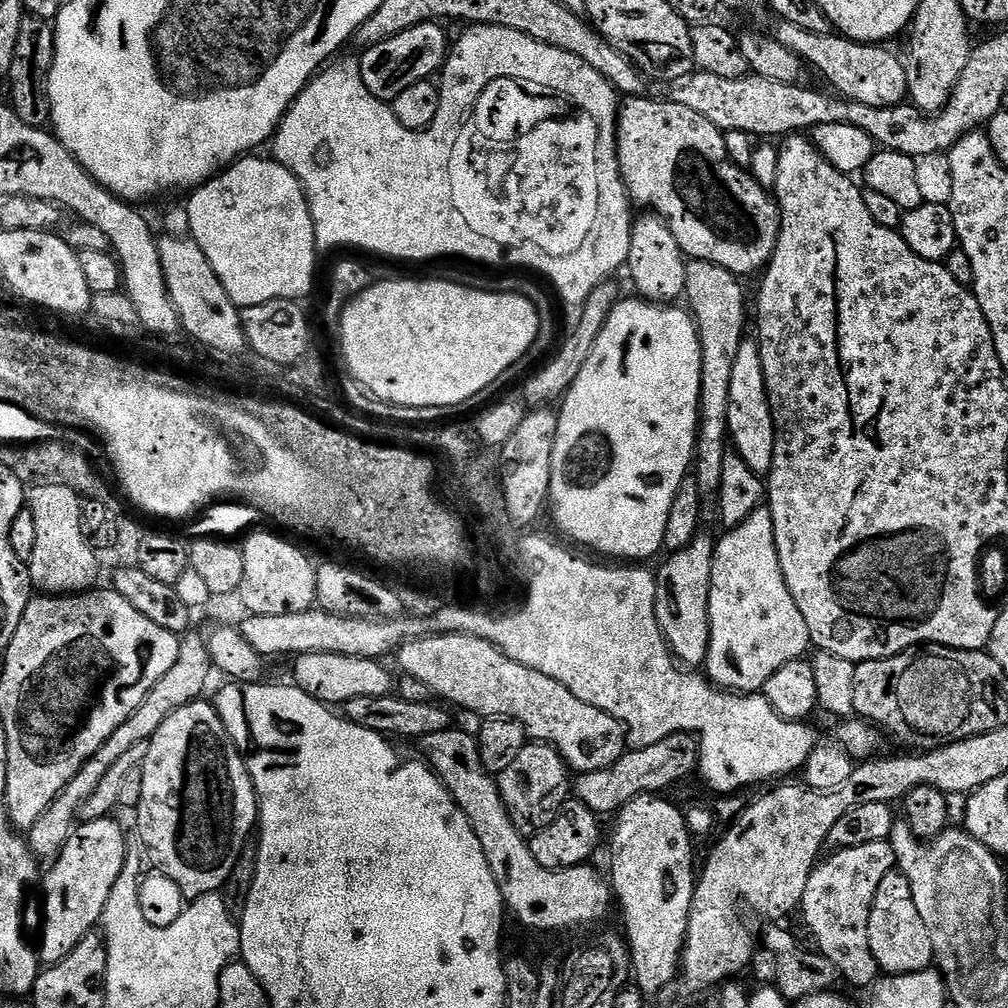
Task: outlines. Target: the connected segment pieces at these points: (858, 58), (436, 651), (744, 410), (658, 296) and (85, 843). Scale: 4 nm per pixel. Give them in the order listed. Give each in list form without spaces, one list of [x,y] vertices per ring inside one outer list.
[[[783,22],[777,25],[774,29],[776,41],[786,50],[799,56],[807,67],[809,64],[814,71],[821,72],[828,79],[827,87],[843,99],[862,102],[862,106],[871,108],[895,108],[896,105],[908,100],[905,61],[899,60],[888,49],[891,47],[859,44],[856,40],[848,40],[835,31],[826,34],[810,34],[810,30],[802,30],[802,26]]]
[[[462,632],[424,634],[419,638],[405,640],[395,653],[394,660],[400,663],[399,671],[403,675],[418,678],[418,682],[426,682],[426,686],[430,686],[432,693],[441,701],[453,700],[458,707],[468,712],[477,712],[480,718],[516,720],[523,726],[529,741],[550,744],[556,748],[573,773],[597,772],[614,766],[618,758],[624,756],[626,733],[624,726],[614,717],[574,698],[574,694],[570,694],[562,682],[554,682],[554,678],[546,678],[546,674],[538,674],[538,670],[530,670],[530,666],[514,662],[496,644],[482,638],[465,636]]]
[[[746,338],[738,346],[738,359],[734,362],[734,375],[730,382],[730,418],[728,435],[731,447],[750,466],[750,470],[767,474],[774,462],[774,442],[776,427],[772,421],[772,411],[768,401],[768,391],[762,370],[760,345],[755,339]]]
[[[644,214],[632,226],[630,238],[630,254],[626,272],[632,275],[632,284],[637,288],[639,295],[653,304],[671,305],[679,301],[686,286],[686,257],[678,246],[678,238],[670,234],[666,222],[655,214]]]
[[[115,819],[85,820],[77,823],[72,830],[72,837],[66,842],[59,856],[51,861],[49,870],[43,877],[44,884],[44,933],[38,943],[38,960],[41,965],[47,966],[62,962],[93,931],[92,928],[101,923],[104,907],[110,898],[110,890],[114,890],[114,882],[118,882],[118,874],[122,874],[122,866],[128,857],[129,837],[124,837],[124,832],[115,824]]]

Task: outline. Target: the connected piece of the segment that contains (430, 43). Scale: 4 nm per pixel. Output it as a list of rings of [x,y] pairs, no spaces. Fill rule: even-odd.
[[[439,23],[419,24],[402,34],[390,36],[380,44],[367,49],[363,53],[364,57],[359,57],[358,60],[362,82],[366,82],[366,90],[370,90],[370,94],[374,94],[374,98],[391,102],[398,94],[402,94],[402,90],[414,86],[414,82],[422,82],[423,80],[435,77],[435,72],[437,75],[443,69],[450,55],[450,39],[448,40],[447,34],[440,28],[443,27]]]

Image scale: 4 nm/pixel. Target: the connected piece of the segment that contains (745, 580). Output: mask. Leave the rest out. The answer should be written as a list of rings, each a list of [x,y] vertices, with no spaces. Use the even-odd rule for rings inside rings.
[[[761,506],[742,522],[742,526],[734,526],[723,533],[725,536],[721,540],[715,541],[716,549],[712,559],[712,577],[710,578],[710,646],[708,647],[708,659],[706,661],[706,675],[717,688],[723,688],[730,692],[741,694],[756,694],[763,689],[764,684],[777,670],[782,670],[786,662],[794,662],[805,655],[804,651],[810,648],[812,639],[810,630],[806,626],[806,618],[802,618],[802,610],[798,610],[798,602],[794,602],[794,597],[790,595],[790,586],[786,586],[782,566],[778,562],[778,546],[774,546],[774,518],[770,518],[770,510],[766,506]]]

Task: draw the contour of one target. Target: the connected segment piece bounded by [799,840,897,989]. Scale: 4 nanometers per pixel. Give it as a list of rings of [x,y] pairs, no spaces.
[[[888,840],[870,842],[866,846],[842,848],[831,853],[832,857],[821,859],[813,868],[806,882],[806,894],[799,911],[804,912],[804,924],[816,939],[815,947],[821,956],[836,967],[856,988],[867,989],[876,983],[878,969],[874,950],[870,950],[870,910],[882,878],[897,867],[896,855]]]

